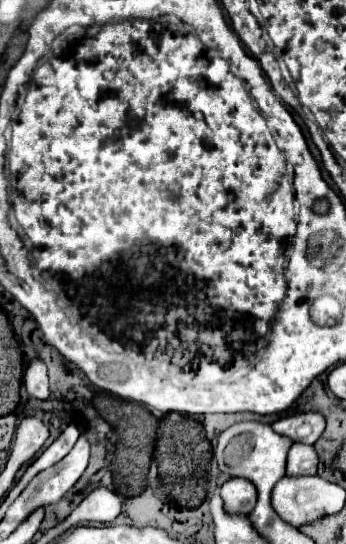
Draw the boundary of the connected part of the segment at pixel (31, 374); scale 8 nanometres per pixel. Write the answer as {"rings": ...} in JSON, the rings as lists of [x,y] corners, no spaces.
{"rings":[[[32,360],[28,368],[24,370],[24,386],[30,396],[38,400],[48,400],[50,398],[50,388],[48,388],[48,372],[46,364],[42,360]]]}

